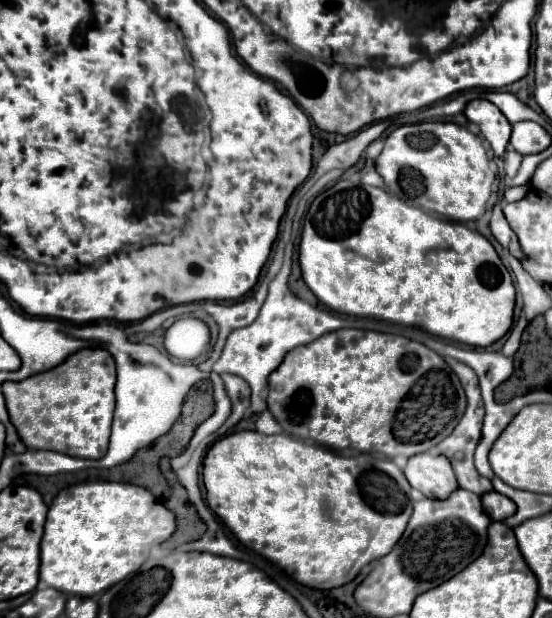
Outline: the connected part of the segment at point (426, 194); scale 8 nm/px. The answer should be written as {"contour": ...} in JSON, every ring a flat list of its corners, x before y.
{"contour":[[446,121,402,125,392,131,376,161,376,171,382,175,388,193,406,205,436,211,454,221,482,217,494,181,482,139,466,127]]}

